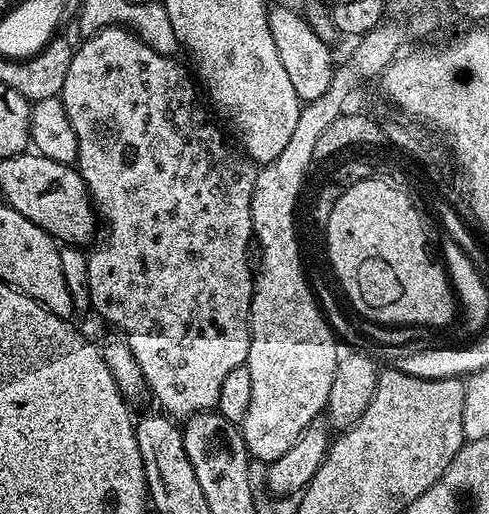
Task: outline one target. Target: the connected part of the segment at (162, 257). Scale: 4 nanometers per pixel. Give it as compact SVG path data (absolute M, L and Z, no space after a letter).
M121 24L95 30L87 38L90 39L82 47L79 45L75 49L72 64L68 64L68 76L64 76L64 88L60 97L68 112L68 120L72 120L72 128L76 132L77 172L94 200L97 217L101 221L102 218L106 221L107 234L103 236L102 243L100 238L97 245L86 254L90 304L93 313L98 313L108 325L115 326L119 330L115 331L122 341L128 344L132 356L136 356L136 364L140 364L140 372L144 372L149 393L151 395L154 393L155 400L163 406L161 409L175 419L185 420L194 417L195 414L204 414L208 410L215 409L220 400L220 388L228 372L232 372L232 368L240 368L246 364L250 347L250 305L254 299L256 281L252 266L250 270L250 246L252 250L254 233L250 209L259 167L251 158L246 157L241 149L233 145L230 147L226 143L226 138L222 135L223 127L215 121L211 111L204 105L191 71L185 65L182 67L177 62L179 60L177 57L156 52L134 31L126 29Z

